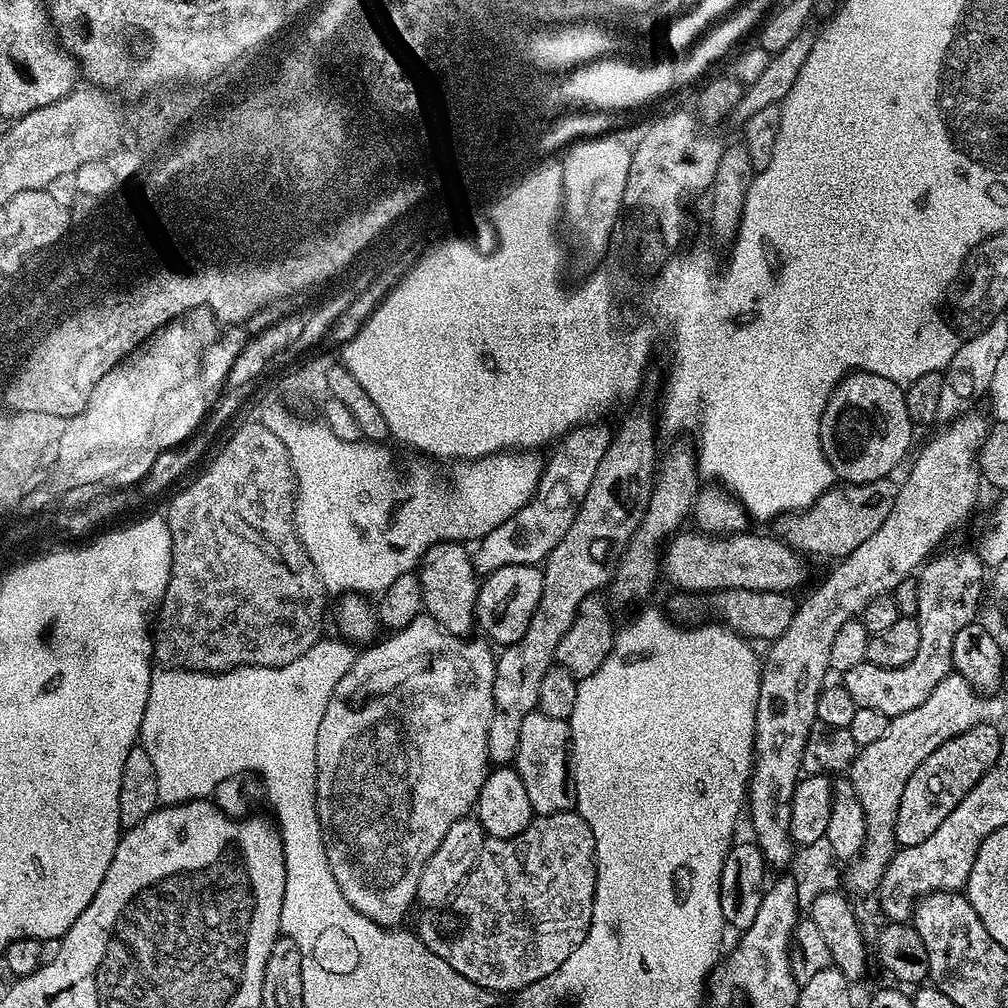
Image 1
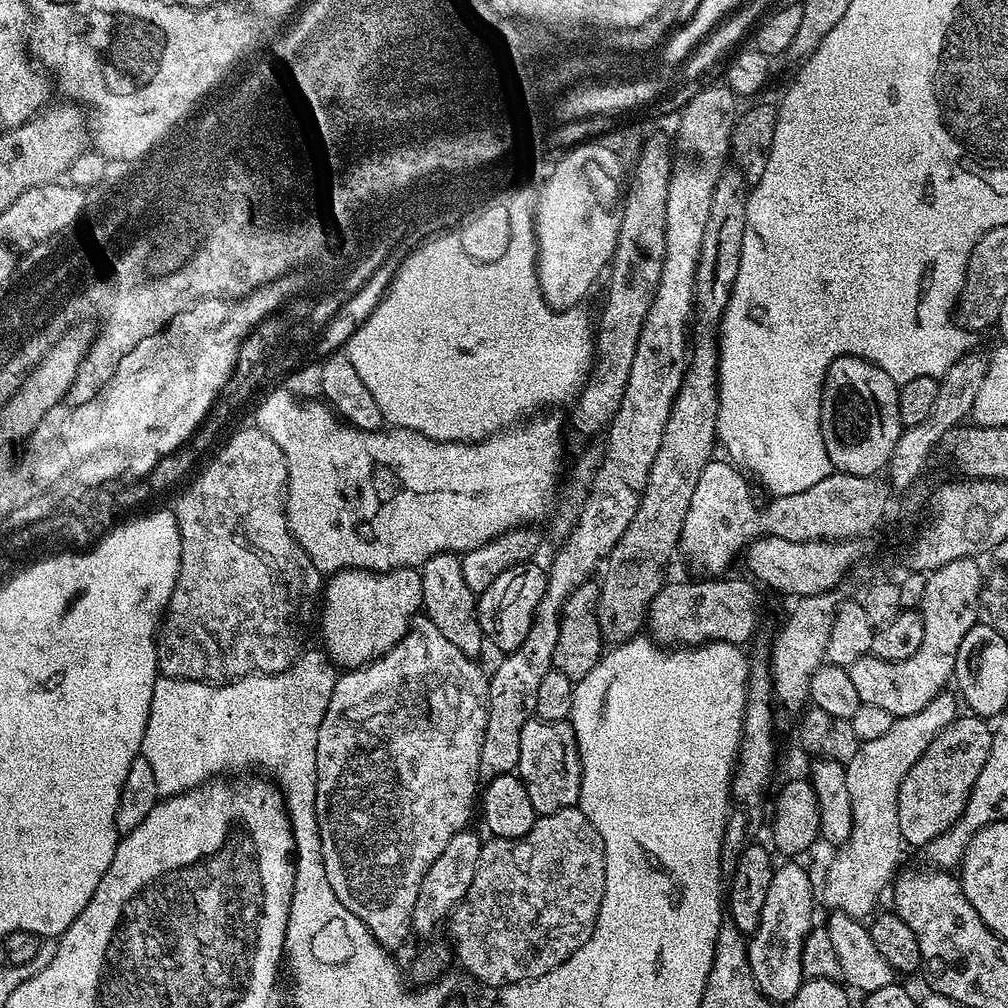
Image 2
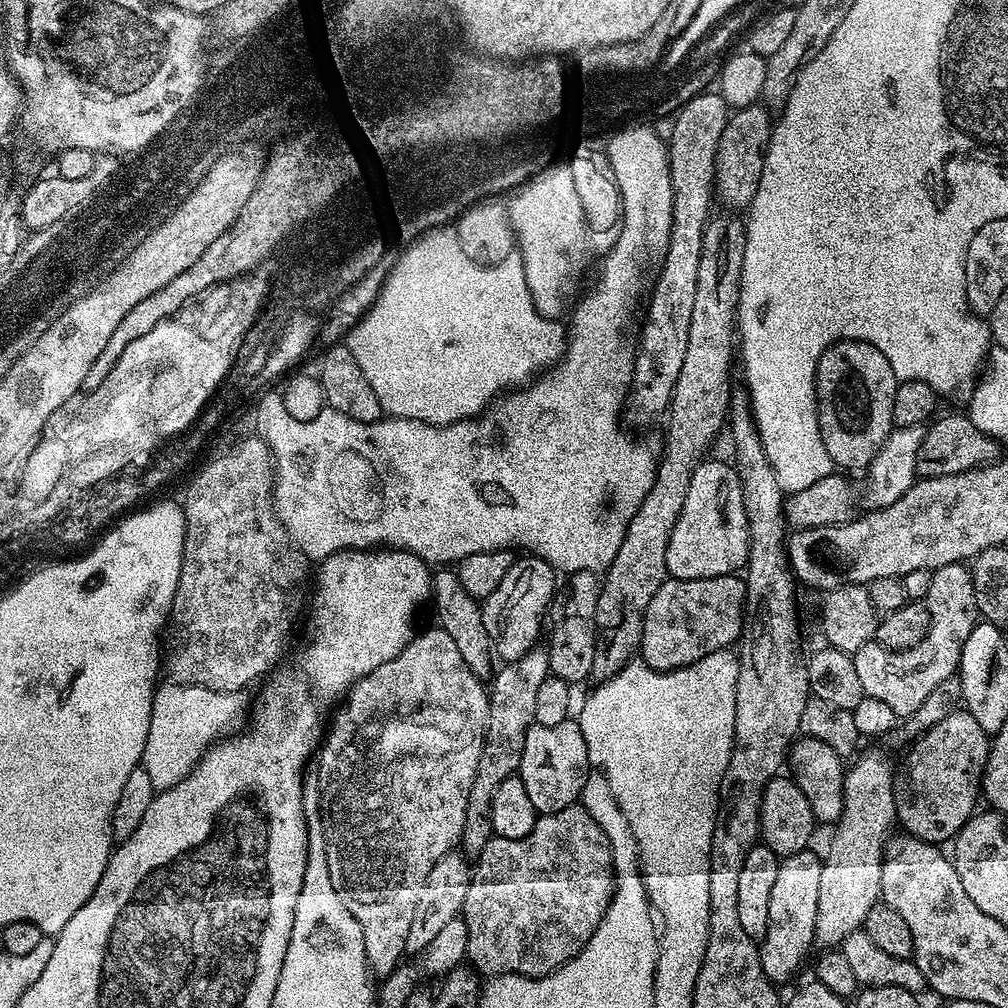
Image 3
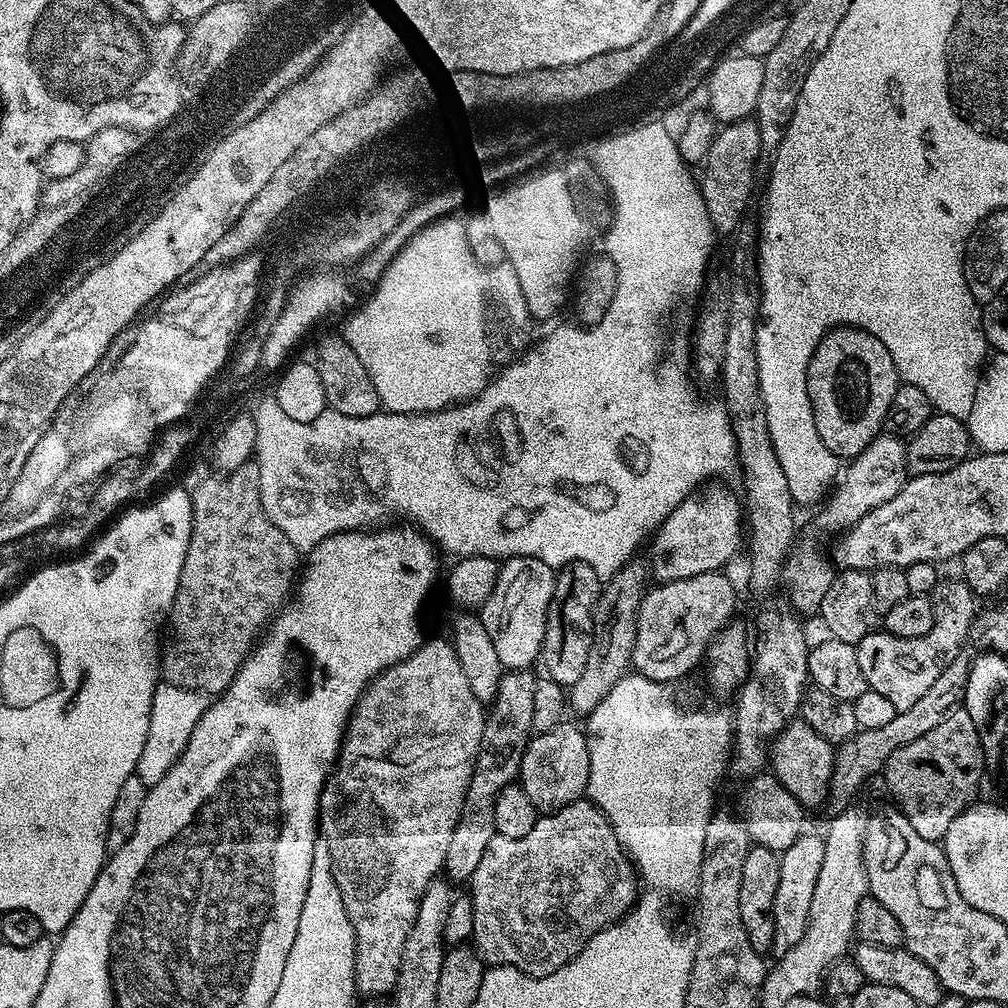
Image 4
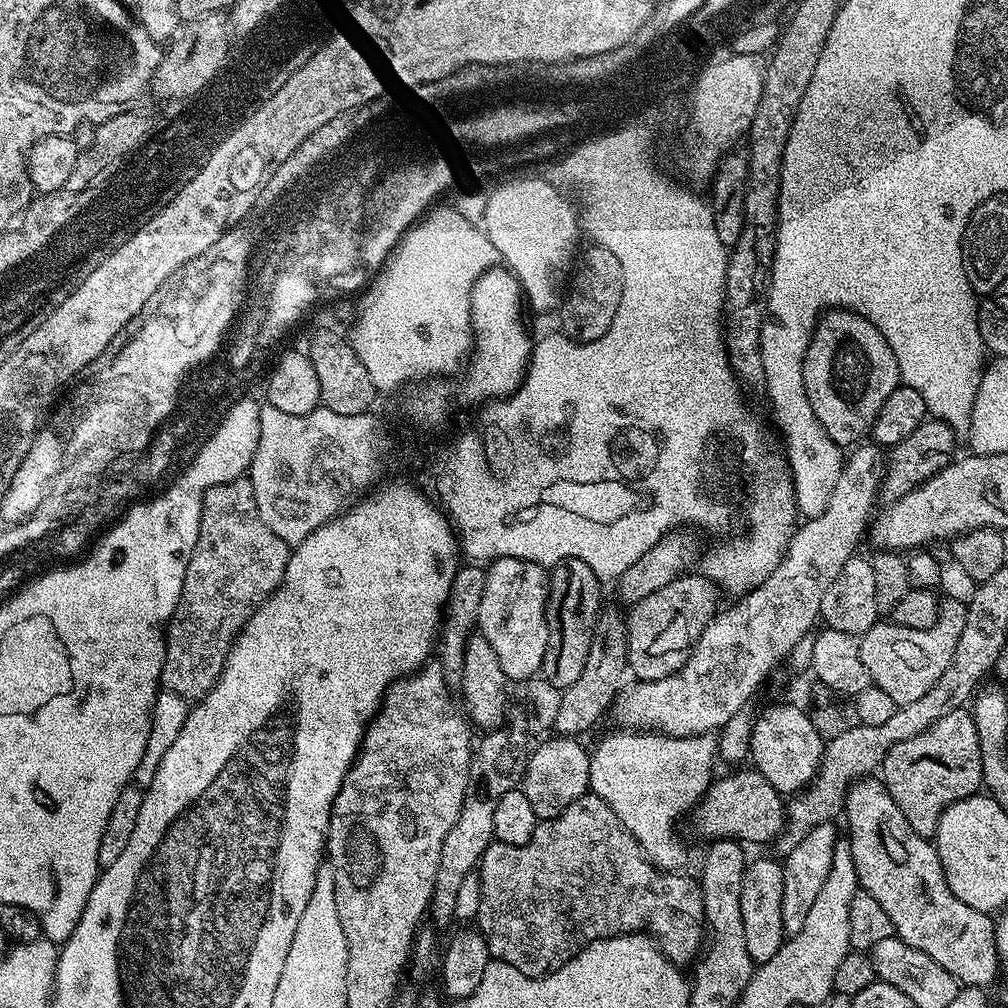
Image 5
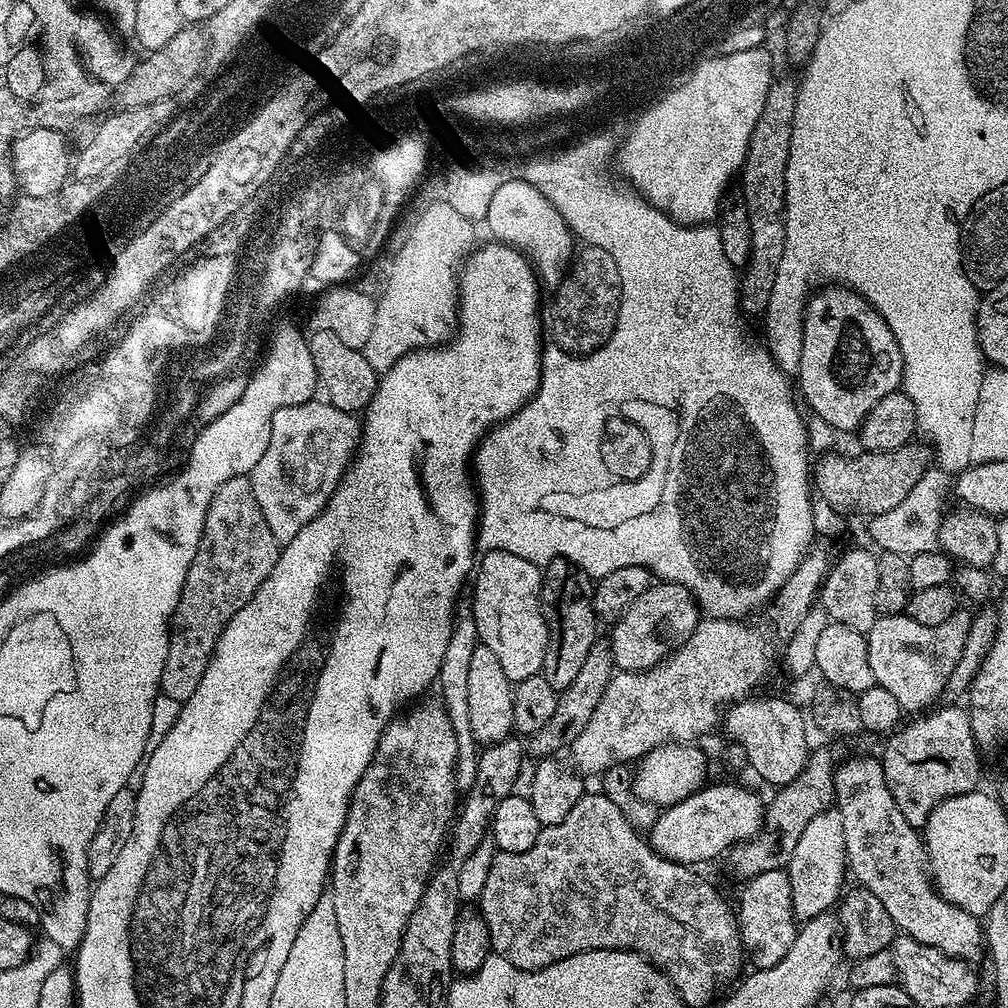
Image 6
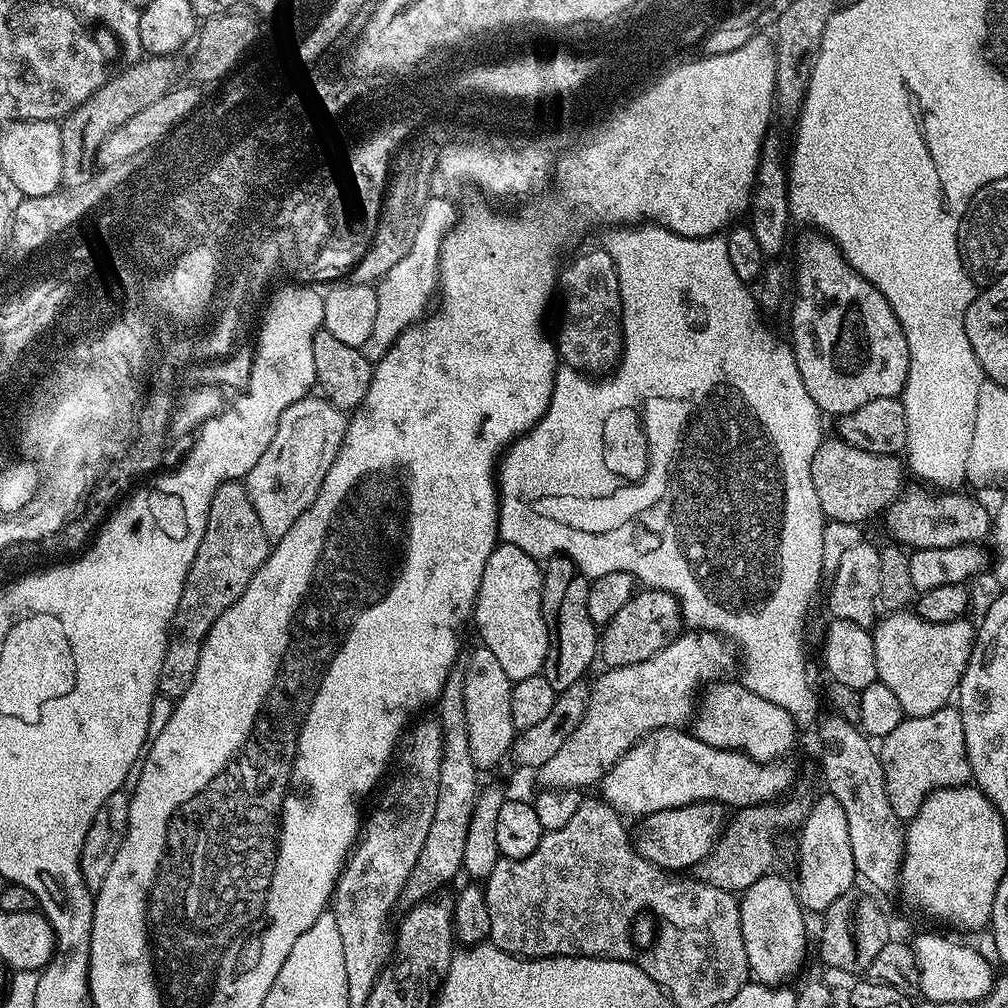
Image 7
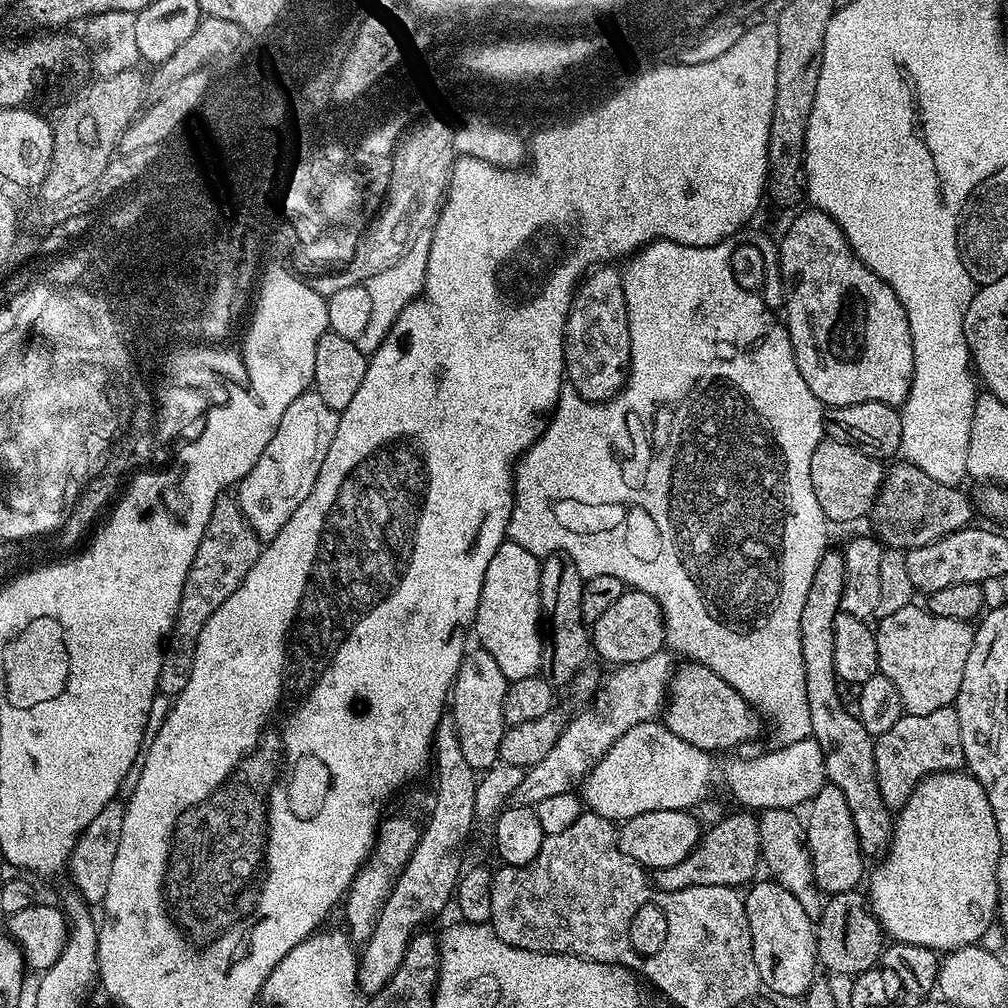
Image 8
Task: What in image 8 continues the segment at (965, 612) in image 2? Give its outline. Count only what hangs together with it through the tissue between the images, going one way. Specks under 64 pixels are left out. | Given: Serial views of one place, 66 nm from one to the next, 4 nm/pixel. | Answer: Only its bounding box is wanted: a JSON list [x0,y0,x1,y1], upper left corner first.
[874,602,973,716]

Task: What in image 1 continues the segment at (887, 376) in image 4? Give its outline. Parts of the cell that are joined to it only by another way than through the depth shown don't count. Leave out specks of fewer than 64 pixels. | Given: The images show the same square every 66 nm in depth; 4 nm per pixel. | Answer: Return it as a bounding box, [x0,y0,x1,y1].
[820,372,914,484]

